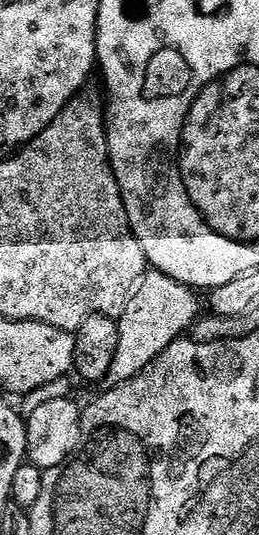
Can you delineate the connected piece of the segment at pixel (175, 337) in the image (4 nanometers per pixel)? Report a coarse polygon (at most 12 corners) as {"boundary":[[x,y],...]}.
{"boundary":[[158,271],[118,318],[108,386],[136,377],[200,316],[200,294]]}

